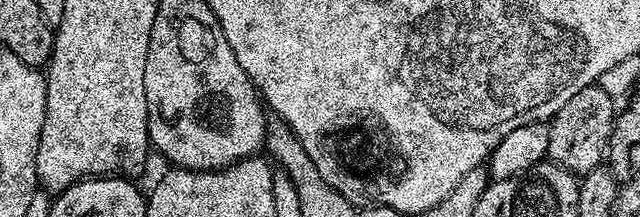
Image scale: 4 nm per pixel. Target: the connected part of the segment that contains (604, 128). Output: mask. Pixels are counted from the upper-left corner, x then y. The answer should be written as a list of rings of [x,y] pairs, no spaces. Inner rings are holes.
[[[600,84],[587,85],[573,95],[567,103],[550,118],[550,147],[547,160],[569,169],[571,173],[583,175],[601,168],[606,157],[608,140],[612,134],[612,122],[618,116],[614,98]]]

